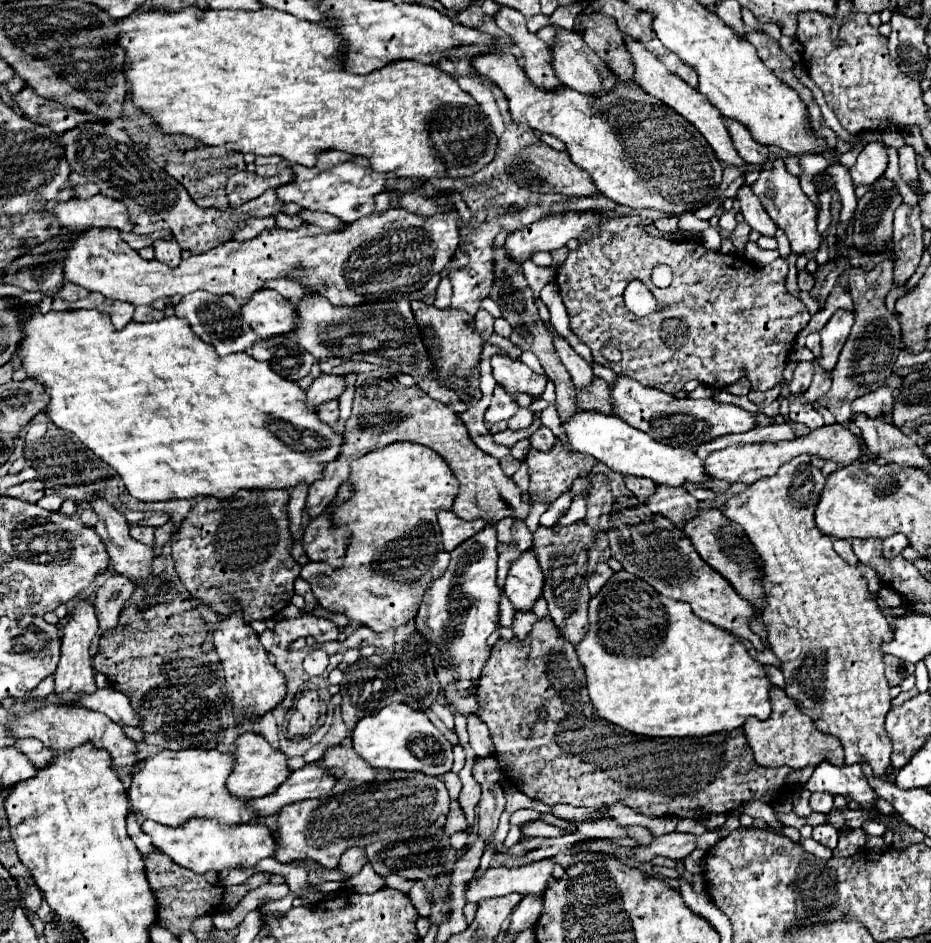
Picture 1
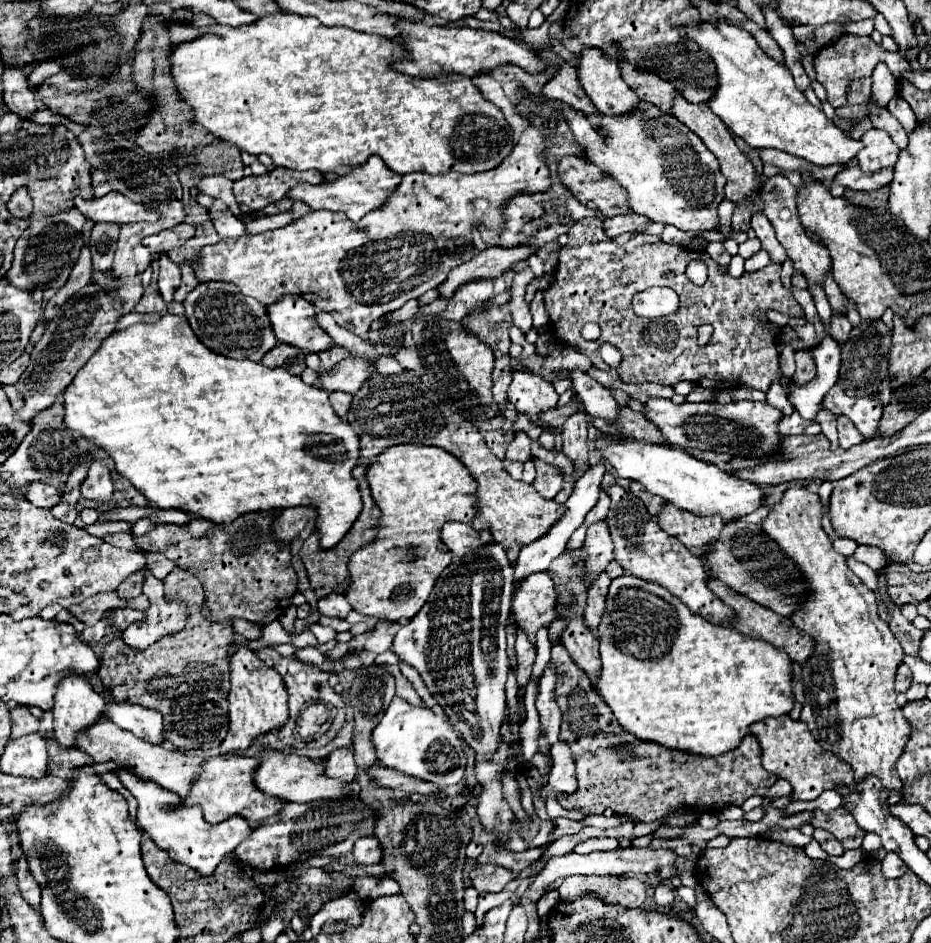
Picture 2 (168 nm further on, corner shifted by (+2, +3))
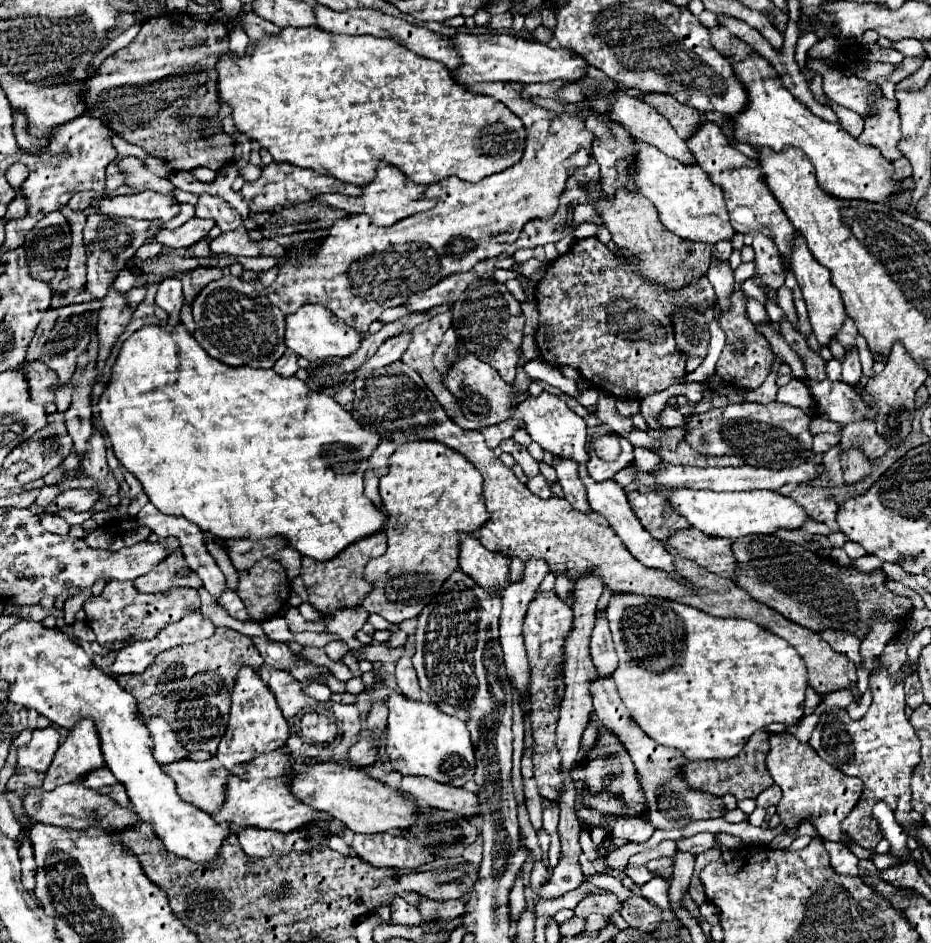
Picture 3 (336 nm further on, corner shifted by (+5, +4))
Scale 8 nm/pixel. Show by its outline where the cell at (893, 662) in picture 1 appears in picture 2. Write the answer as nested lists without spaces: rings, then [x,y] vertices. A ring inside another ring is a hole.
[[[900,663],[898,671],[896,671],[896,681],[894,681],[896,691],[904,693],[910,687],[910,683],[912,683],[912,673],[910,673],[910,669],[904,663]]]

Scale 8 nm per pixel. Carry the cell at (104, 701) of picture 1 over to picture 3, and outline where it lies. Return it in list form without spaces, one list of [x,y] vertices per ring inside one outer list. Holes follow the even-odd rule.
[[[149,718],[147,728],[153,738],[153,756],[161,766],[187,760],[189,750],[177,740],[175,732],[163,718]]]

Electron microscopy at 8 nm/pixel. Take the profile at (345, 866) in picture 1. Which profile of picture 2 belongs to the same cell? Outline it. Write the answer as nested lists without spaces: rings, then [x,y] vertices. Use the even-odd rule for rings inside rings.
[[[376,837],[358,839],[352,853],[354,853],[356,865],[374,865],[382,859],[382,849],[380,849],[380,843],[376,841]]]

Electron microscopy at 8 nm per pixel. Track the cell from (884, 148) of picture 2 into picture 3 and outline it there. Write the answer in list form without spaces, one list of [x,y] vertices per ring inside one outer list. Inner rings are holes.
[[[871,90],[869,96],[873,100],[871,114],[865,118],[865,130],[861,132],[857,140],[859,144],[869,144],[869,146],[879,148],[883,158],[893,162],[903,156],[897,148],[901,140],[897,100],[885,98],[881,90]]]

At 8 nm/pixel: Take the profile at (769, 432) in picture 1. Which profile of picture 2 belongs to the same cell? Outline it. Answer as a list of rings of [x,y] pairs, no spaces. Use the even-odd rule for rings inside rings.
[[[794,409],[790,417],[782,417],[780,425],[778,425],[780,435],[798,435],[798,433],[818,433],[820,425],[814,421],[806,421],[802,419],[798,412]]]

